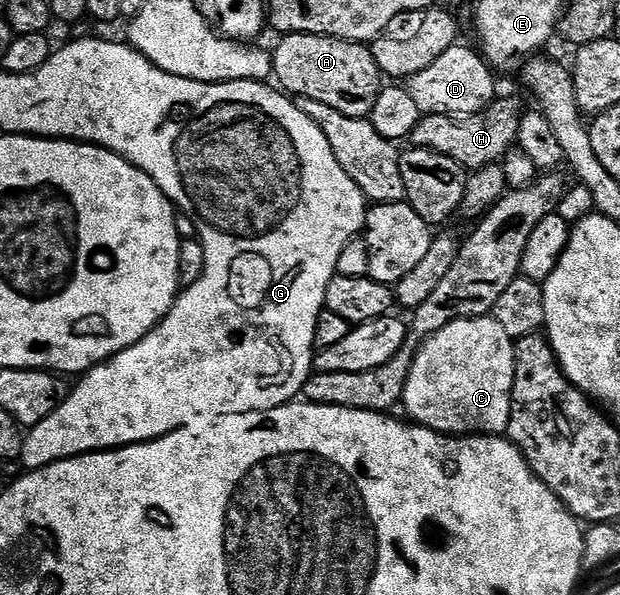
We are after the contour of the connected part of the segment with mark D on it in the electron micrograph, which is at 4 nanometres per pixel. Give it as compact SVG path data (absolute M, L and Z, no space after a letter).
M454 44L429 68L407 80L405 87L420 115L451 115L462 118L479 114L496 101L499 91L488 62L474 47L471 49L461 45Z

